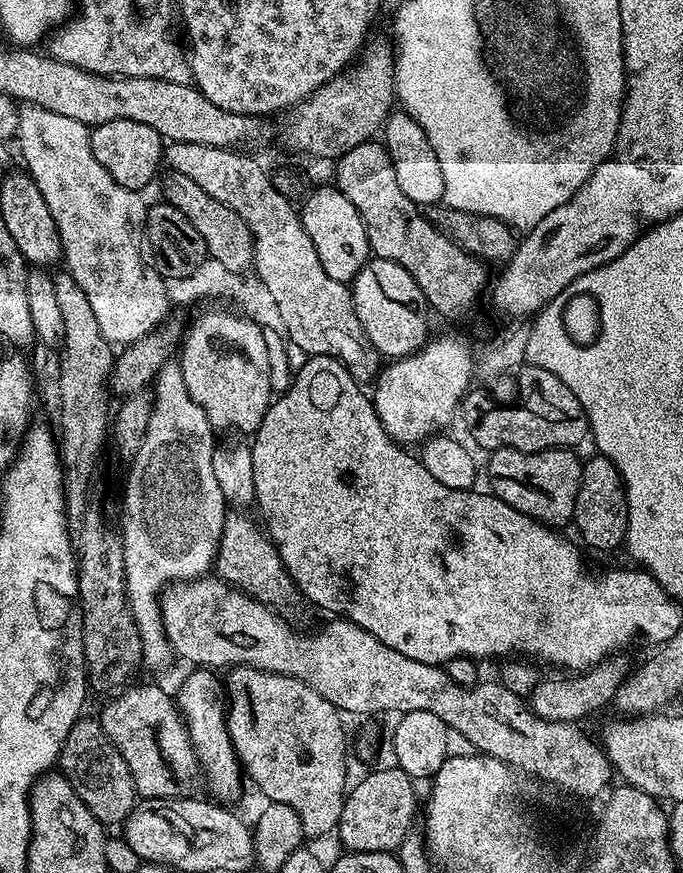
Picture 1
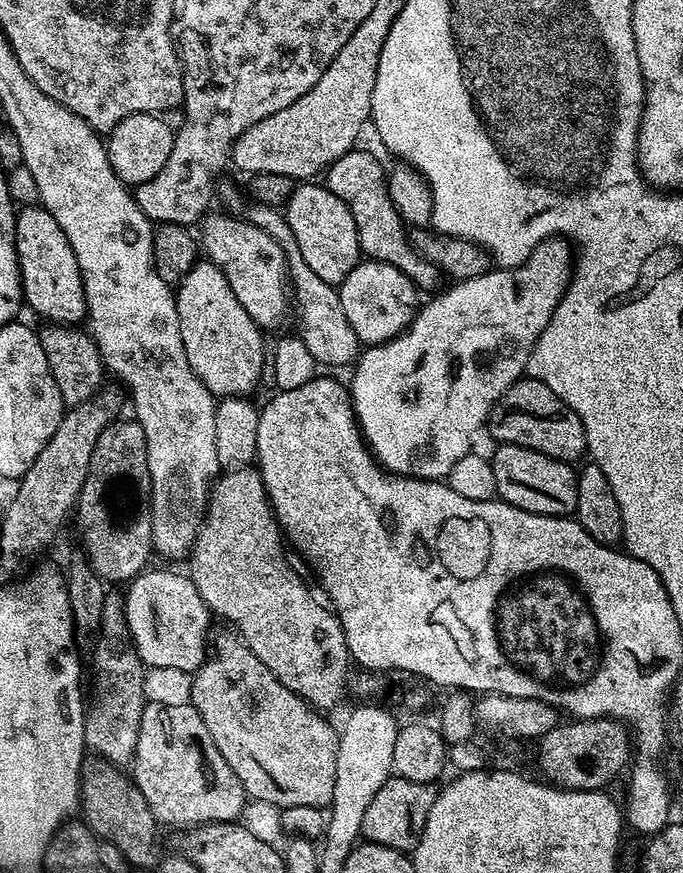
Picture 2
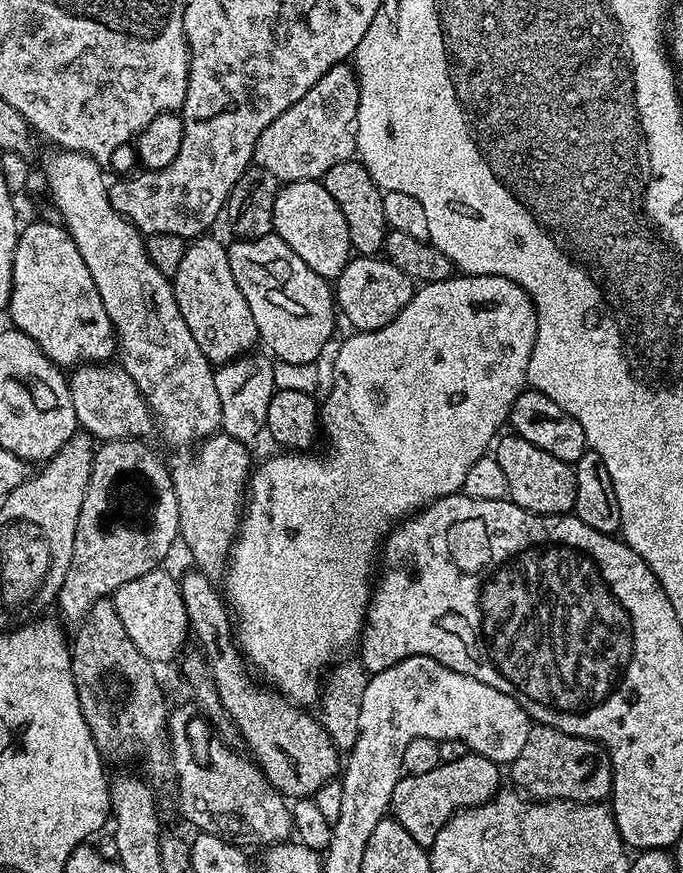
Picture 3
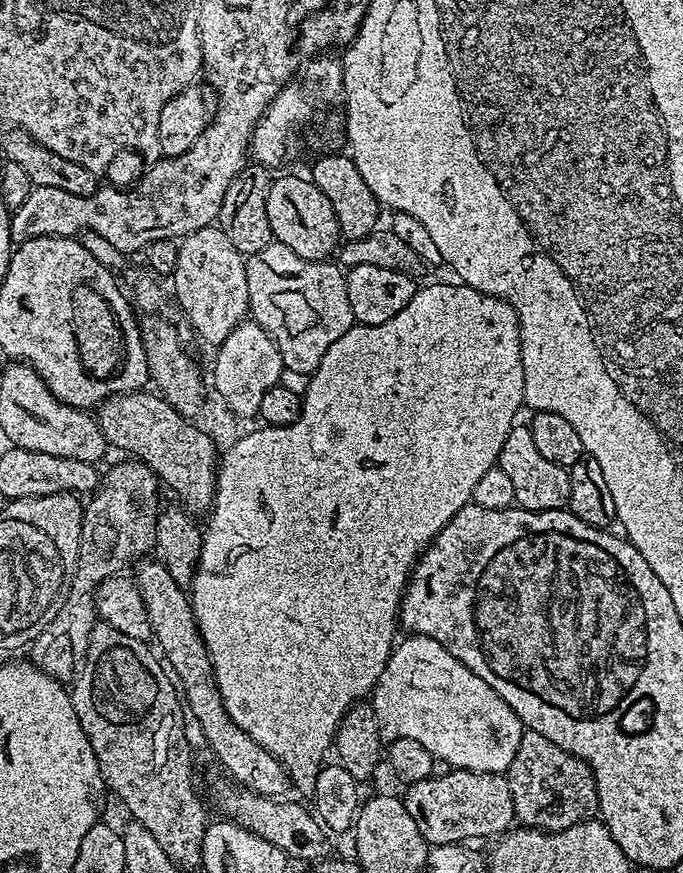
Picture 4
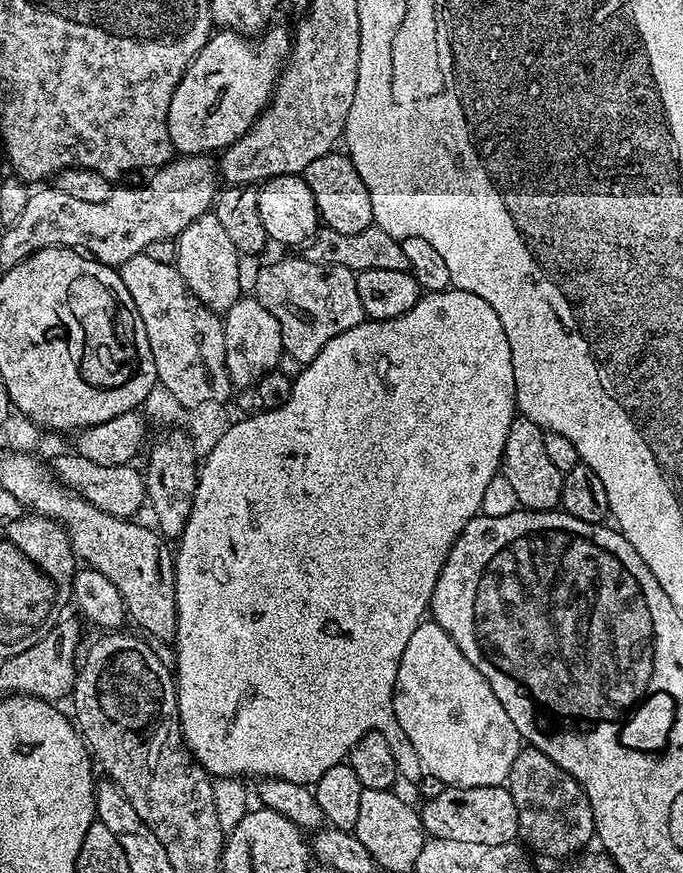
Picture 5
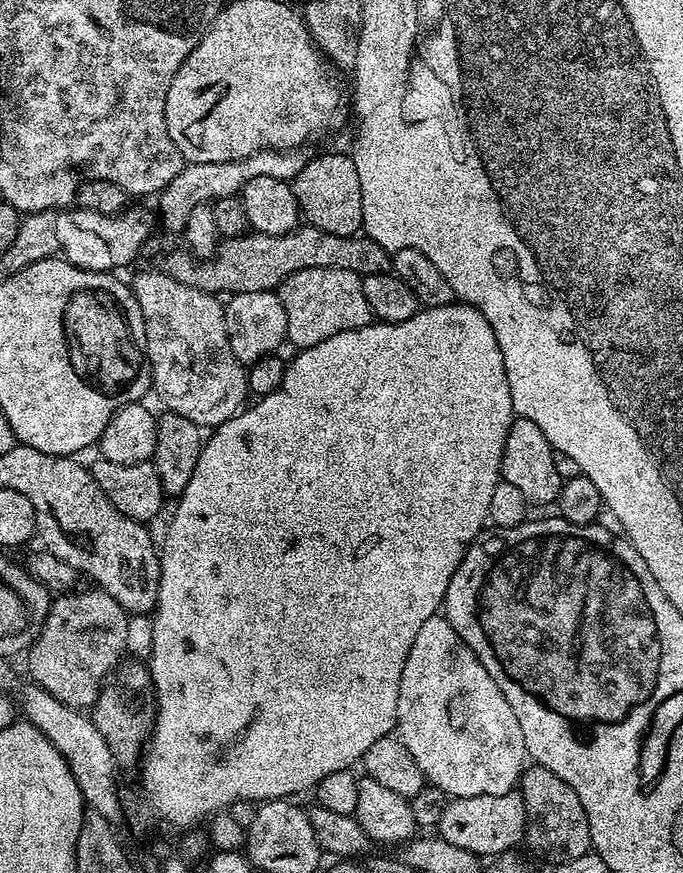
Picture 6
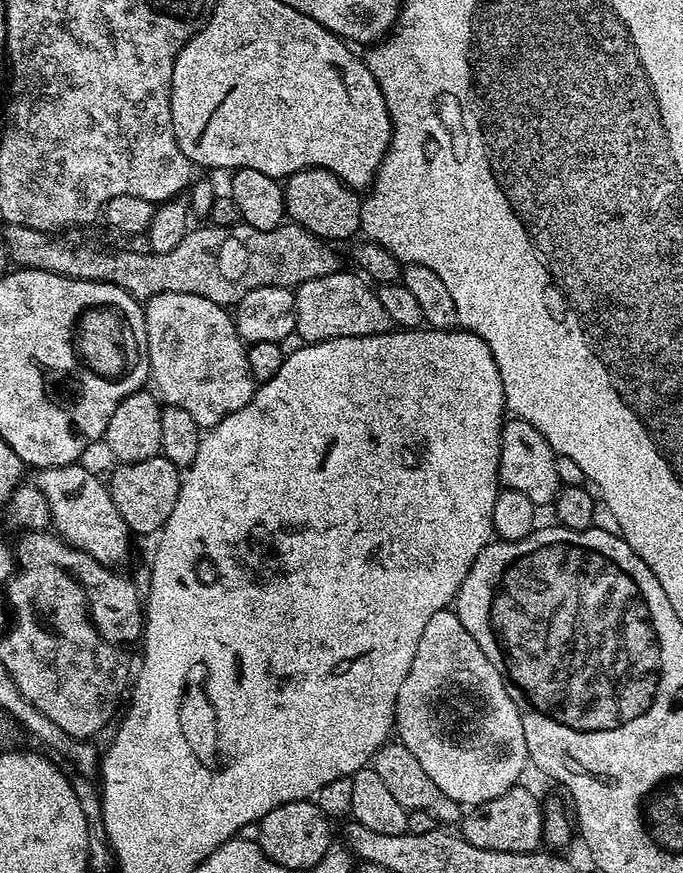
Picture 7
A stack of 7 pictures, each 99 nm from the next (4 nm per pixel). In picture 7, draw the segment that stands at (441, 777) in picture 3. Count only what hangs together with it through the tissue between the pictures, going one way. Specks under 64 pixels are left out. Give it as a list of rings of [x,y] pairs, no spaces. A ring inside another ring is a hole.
[[[517,786],[506,790],[493,800],[469,807],[463,813],[458,825],[459,835],[463,836],[470,846],[478,846],[482,850],[498,850],[499,852],[534,852],[541,847],[544,835],[544,811],[541,797],[536,797],[525,786]]]

